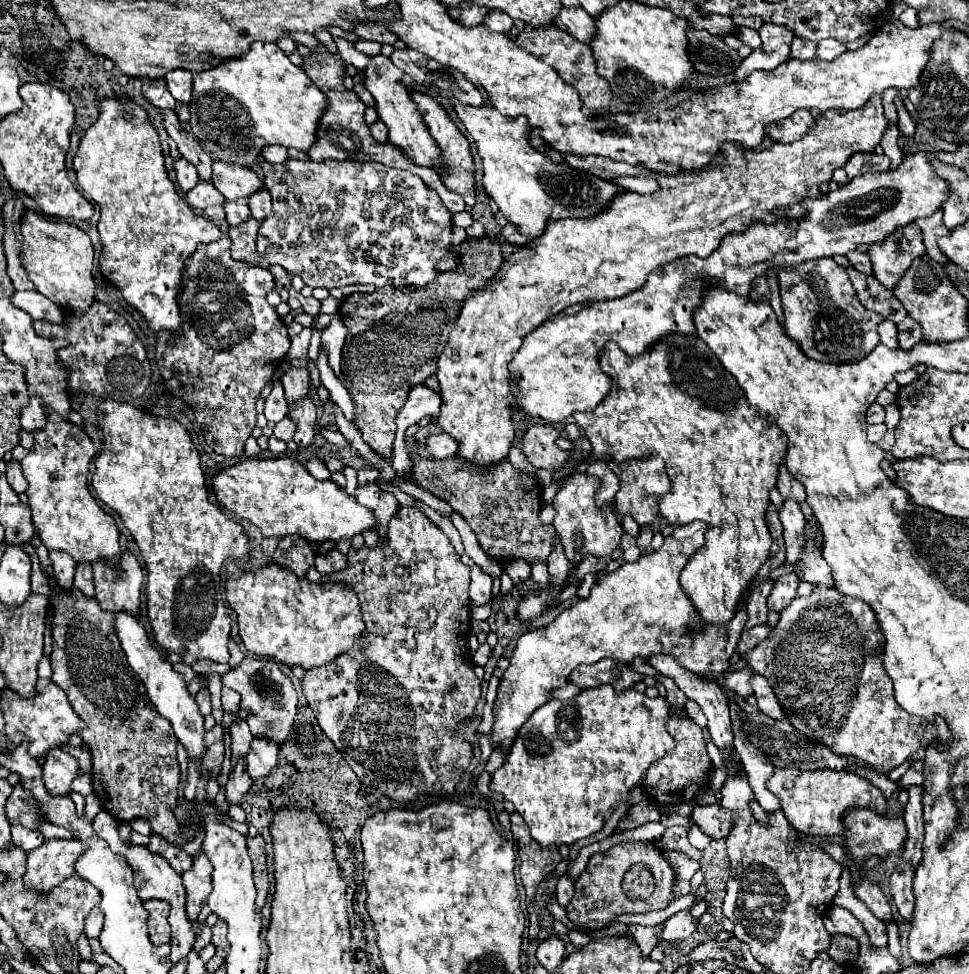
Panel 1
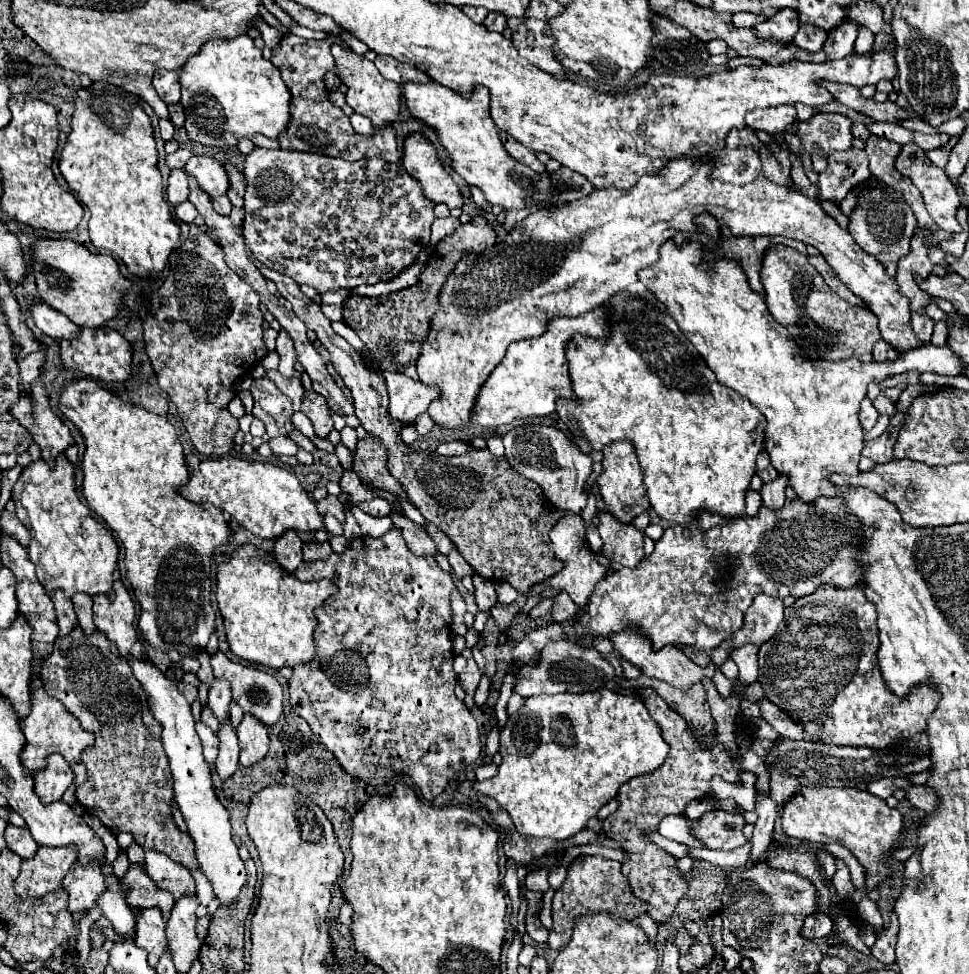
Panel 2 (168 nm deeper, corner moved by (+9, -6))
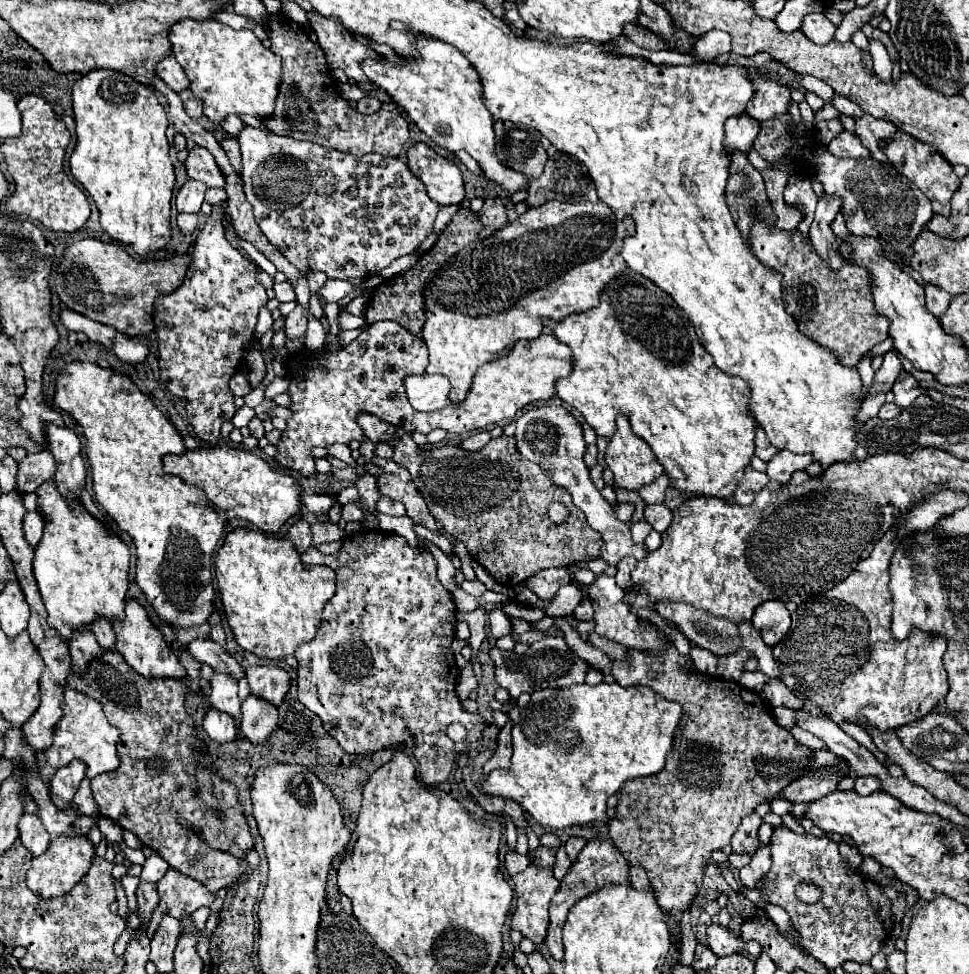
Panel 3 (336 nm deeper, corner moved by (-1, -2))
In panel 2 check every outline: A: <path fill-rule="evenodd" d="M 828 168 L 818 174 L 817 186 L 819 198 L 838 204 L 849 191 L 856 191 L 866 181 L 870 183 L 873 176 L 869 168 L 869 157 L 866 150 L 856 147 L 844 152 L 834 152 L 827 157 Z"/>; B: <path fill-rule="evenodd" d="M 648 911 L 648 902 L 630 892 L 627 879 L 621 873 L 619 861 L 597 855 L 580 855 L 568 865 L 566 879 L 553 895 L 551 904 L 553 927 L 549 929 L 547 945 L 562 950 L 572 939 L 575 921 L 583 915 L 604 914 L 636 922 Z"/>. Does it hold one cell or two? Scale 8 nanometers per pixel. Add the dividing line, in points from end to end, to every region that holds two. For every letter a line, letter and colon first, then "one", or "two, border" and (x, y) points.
A: one
B: one

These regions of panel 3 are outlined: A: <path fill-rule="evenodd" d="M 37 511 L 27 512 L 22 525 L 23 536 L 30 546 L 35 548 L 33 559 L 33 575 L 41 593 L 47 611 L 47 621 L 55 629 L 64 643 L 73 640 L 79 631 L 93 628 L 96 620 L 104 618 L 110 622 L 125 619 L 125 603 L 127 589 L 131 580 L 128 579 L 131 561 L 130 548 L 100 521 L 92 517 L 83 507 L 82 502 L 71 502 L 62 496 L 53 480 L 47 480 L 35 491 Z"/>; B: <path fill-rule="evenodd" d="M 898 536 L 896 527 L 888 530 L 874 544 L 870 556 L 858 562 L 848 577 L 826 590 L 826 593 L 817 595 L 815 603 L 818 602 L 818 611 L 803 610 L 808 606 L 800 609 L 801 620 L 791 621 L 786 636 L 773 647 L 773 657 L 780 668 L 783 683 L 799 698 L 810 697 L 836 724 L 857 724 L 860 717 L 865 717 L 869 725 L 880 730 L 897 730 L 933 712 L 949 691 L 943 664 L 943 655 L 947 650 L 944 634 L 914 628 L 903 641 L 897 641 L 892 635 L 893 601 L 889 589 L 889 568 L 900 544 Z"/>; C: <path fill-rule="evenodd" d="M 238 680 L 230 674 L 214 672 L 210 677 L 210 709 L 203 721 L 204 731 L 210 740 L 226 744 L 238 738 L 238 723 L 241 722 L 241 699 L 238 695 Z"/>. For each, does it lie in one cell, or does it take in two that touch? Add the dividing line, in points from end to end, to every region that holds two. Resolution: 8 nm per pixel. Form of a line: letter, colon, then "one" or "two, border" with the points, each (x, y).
A: two, border (36, 512), (44, 520), (44, 523), (41, 539), (35, 548)
B: one
C: two, border (211, 706), (229, 712), (238, 722)

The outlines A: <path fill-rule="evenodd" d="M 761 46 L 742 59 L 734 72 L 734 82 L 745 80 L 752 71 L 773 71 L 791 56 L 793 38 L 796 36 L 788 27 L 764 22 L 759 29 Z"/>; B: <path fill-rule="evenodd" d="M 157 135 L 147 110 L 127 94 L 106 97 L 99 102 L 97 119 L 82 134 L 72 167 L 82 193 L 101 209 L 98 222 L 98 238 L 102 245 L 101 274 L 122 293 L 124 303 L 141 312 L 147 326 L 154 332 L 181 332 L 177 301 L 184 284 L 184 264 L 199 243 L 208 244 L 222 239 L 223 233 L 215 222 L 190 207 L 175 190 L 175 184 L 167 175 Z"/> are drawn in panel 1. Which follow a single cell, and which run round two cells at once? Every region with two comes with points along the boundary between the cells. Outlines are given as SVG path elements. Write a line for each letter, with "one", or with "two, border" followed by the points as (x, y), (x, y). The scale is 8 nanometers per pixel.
A: one
B: one

